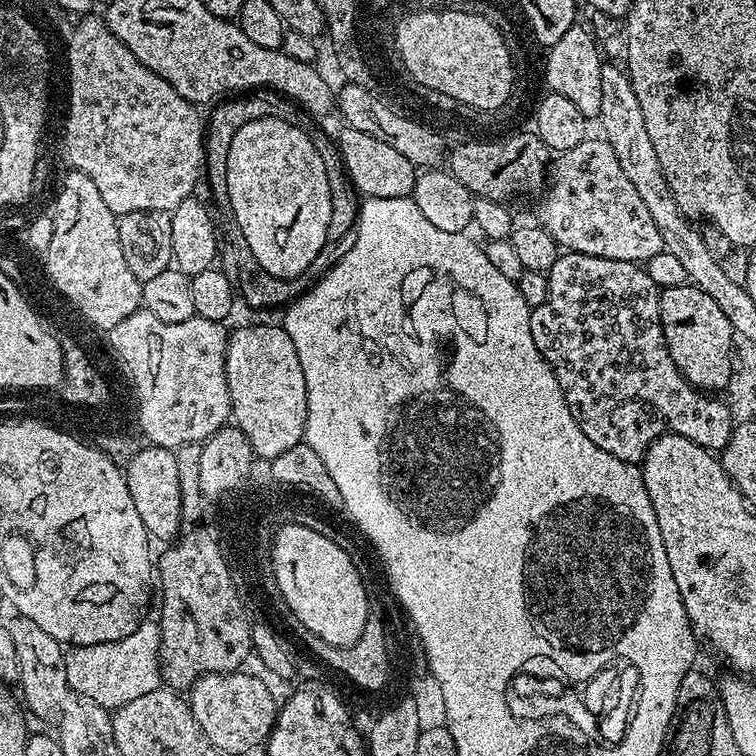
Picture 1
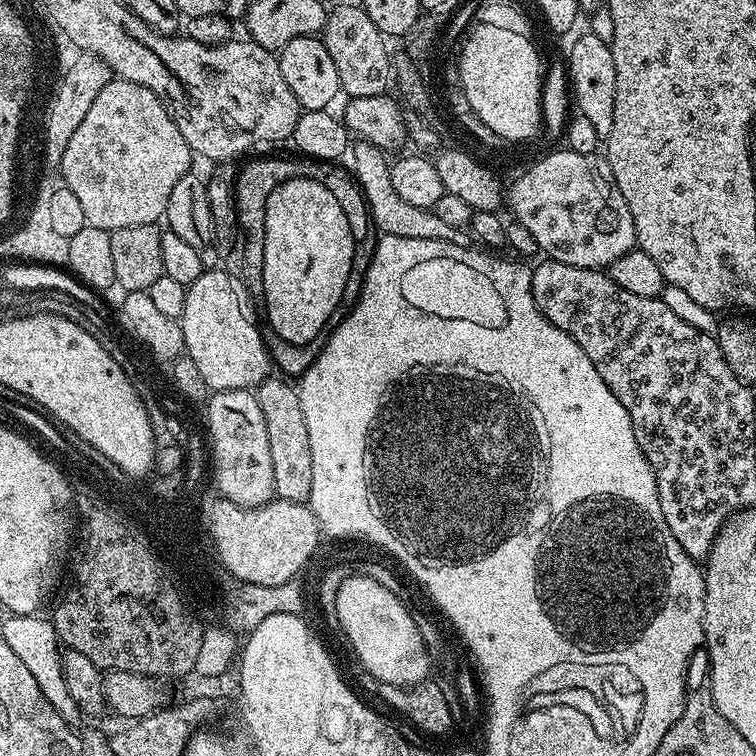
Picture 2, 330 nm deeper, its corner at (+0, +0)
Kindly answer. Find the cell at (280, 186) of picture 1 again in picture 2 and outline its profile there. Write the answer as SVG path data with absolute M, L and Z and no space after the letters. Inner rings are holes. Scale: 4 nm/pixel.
M299 176L293 180L284 180L282 186L278 186L268 196L266 202L266 225L268 225L268 264L264 264L264 280L268 280L268 313L272 324L276 324L280 336L288 336L288 340L308 340L324 324L324 316L337 314L343 302L343 290L346 287L346 280L350 276L352 260L358 249L354 234L350 230L350 222L346 222L346 213L342 211L342 206L338 206L338 198L322 186L322 182L311 180L305 176Z

